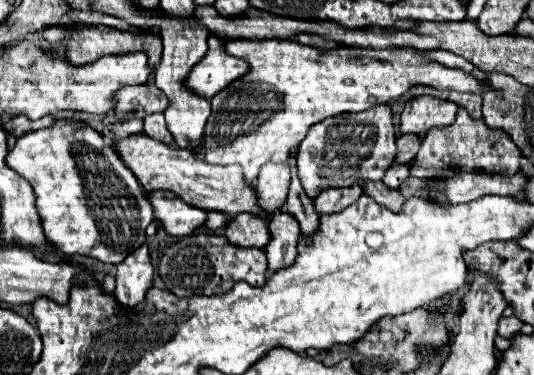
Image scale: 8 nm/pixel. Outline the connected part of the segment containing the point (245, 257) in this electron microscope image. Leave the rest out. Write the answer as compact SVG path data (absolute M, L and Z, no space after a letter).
M191 234L169 246L159 262L159 274L167 288L179 296L211 296L227 292L235 282L245 280L251 286L263 286L267 278L267 262L261 248L239 248L227 242L223 236L213 234Z

